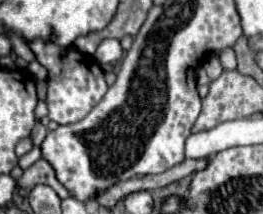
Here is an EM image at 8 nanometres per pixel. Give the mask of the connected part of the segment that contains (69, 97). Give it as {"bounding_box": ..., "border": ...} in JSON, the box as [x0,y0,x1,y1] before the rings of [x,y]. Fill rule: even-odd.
{"bounding_box":[29,40,107,124],"border":[[[35,40],[35,42],[29,42],[29,46],[35,52],[37,60],[49,70],[49,78],[47,78],[49,120],[57,124],[71,124],[85,118],[89,110],[95,104],[99,104],[107,92],[107,84],[105,84],[99,62],[93,56],[81,54],[75,48],[59,48],[49,40]]]}

